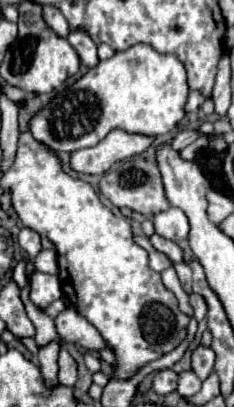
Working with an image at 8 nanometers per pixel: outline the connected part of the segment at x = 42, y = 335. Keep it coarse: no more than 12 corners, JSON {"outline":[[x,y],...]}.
{"outline":[[27,263],[28,285],[21,290],[25,311],[37,329],[37,345],[45,347],[57,339],[53,319],[29,299],[31,269]]}

